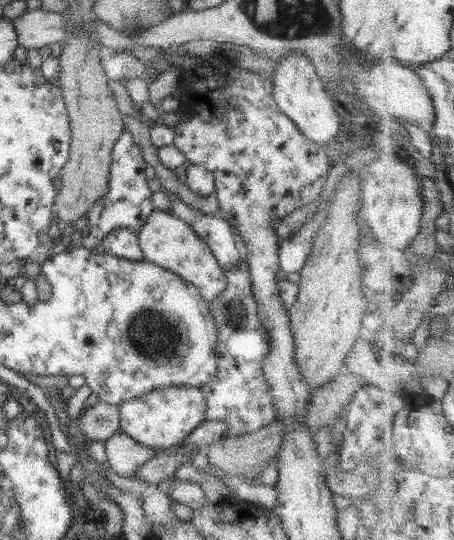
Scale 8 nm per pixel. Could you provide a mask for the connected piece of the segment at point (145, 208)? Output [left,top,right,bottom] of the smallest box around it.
[77,131,154,250]

